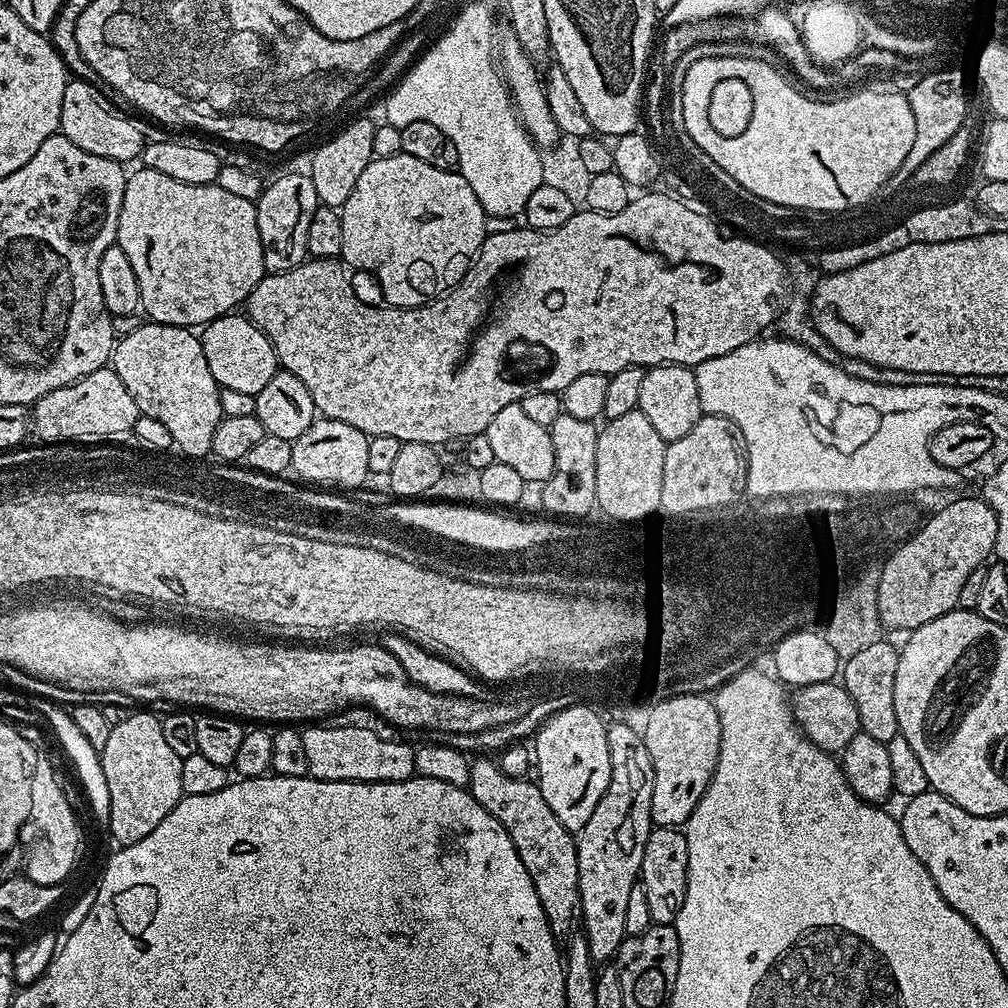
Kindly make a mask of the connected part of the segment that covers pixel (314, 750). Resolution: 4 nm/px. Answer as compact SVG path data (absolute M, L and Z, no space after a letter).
M332 724L329 728L308 726L302 731L302 742L310 762L308 775L315 780L330 782L403 782L416 775L416 748L403 744L400 740L387 740L379 736L372 728L363 728L360 724Z

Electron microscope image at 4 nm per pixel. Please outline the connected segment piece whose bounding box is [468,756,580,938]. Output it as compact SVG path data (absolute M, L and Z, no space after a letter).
M482 756L471 763L469 792L492 817L502 822L526 872L530 874L551 932L557 938L567 937L573 931L572 920L575 921L580 899L575 835L555 817L535 781L511 776L488 758Z

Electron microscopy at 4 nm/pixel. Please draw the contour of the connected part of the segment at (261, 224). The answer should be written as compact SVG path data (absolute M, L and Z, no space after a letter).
M288 172L277 178L273 184L263 185L263 192L254 201L258 218L258 238L264 255L264 271L271 274L294 270L294 266L304 263L308 256L306 234L314 210L318 206L314 182L311 175Z

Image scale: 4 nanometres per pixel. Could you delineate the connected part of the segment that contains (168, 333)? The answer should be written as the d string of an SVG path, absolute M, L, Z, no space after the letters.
M143 323L117 339L110 366L122 378L122 386L134 398L140 414L162 422L170 430L173 445L180 447L185 457L207 457L212 451L214 432L225 415L220 401L221 387L214 374L210 374L210 366L206 366L200 337L190 328Z

